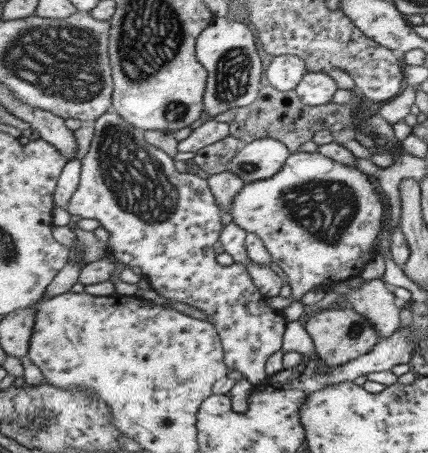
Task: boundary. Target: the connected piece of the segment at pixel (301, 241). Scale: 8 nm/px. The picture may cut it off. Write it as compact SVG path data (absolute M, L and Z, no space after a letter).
M293 153L282 172L268 180L252 181L236 195L232 204L233 223L249 233L256 233L264 241L273 261L286 273L288 285L293 290L294 304L285 308L288 322L299 321L306 306L302 297L316 288L329 288L346 279L360 275L373 259L374 241L382 231L384 205L374 190L368 175L356 167L340 165L322 153Z

